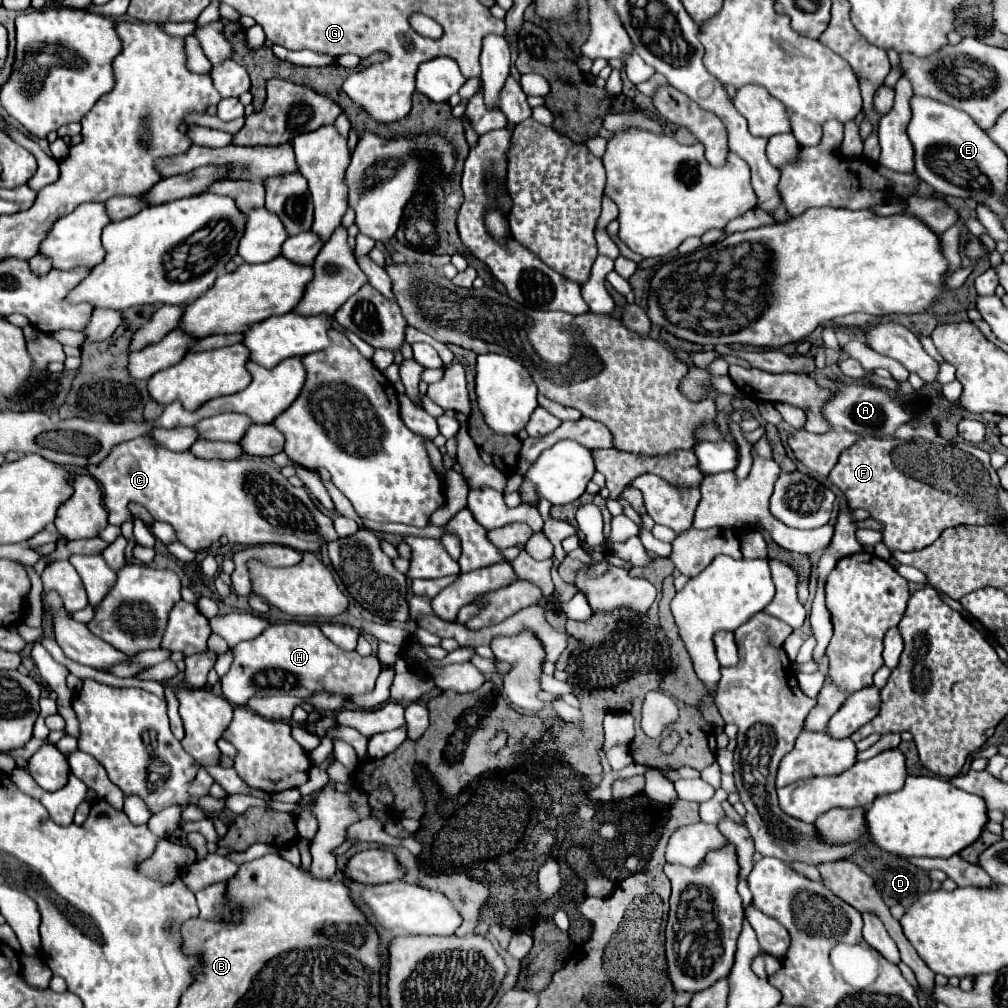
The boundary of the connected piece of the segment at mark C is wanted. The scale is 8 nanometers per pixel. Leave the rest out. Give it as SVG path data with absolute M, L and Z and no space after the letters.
M135 438L113 446L113 450L93 466L87 466L87 472L101 484L105 490L105 506L109 510L109 524L121 526L129 520L129 502L137 502L149 510L149 514L167 522L175 528L175 534L181 544L189 550L205 550L221 536L227 536L231 544L283 544L299 552L319 552L323 544L337 540L337 532L329 516L325 516L309 498L305 488L295 488L279 472L277 466L265 464L257 458L239 458L239 460L199 460L191 452L171 452L163 446L157 446L153 438Z

